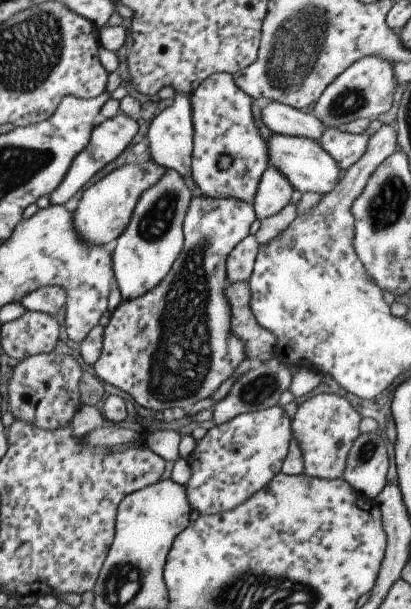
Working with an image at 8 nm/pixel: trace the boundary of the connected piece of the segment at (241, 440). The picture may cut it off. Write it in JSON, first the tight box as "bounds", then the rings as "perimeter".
{"bounds":[183,404,291,515],"perimeter":[[[278,404],[238,414],[207,429],[187,458],[191,477],[183,486],[190,512],[197,510],[199,515],[222,513],[257,493],[280,471],[291,436],[290,420]]]}

